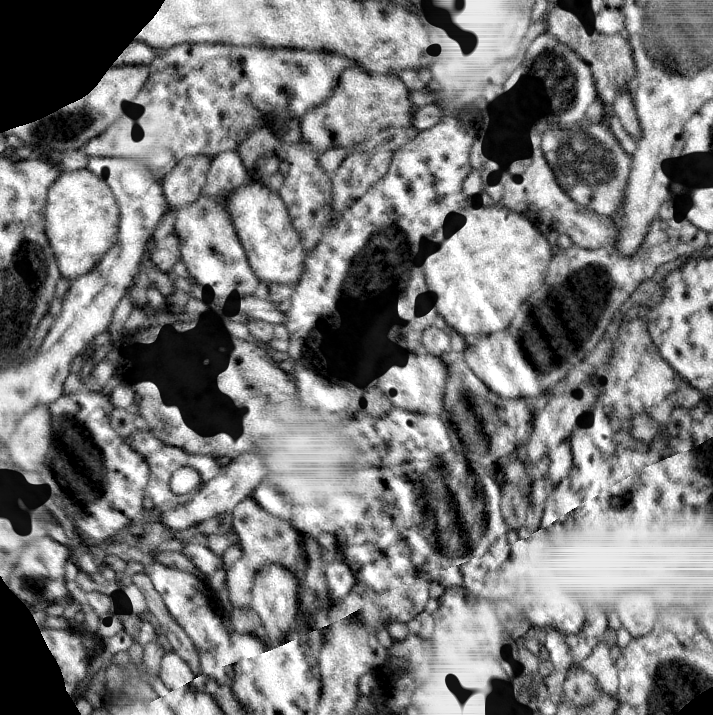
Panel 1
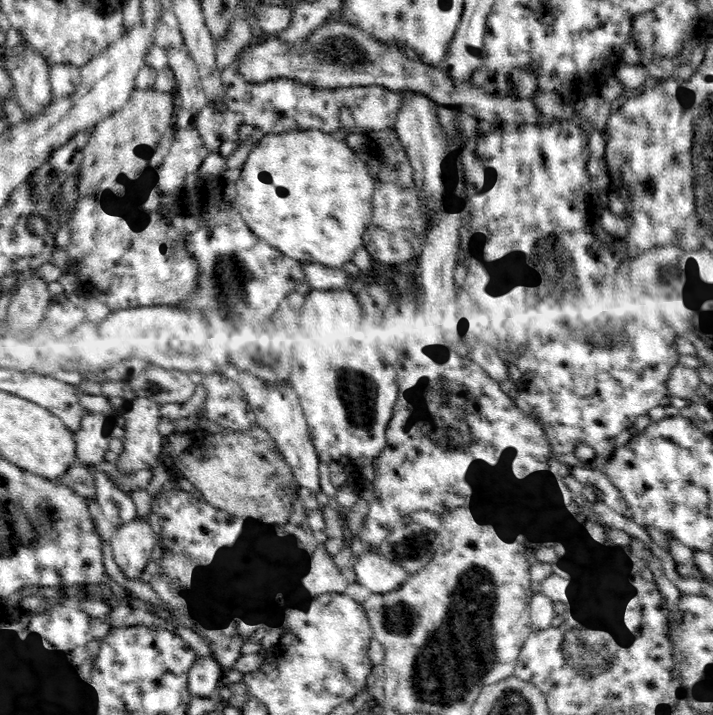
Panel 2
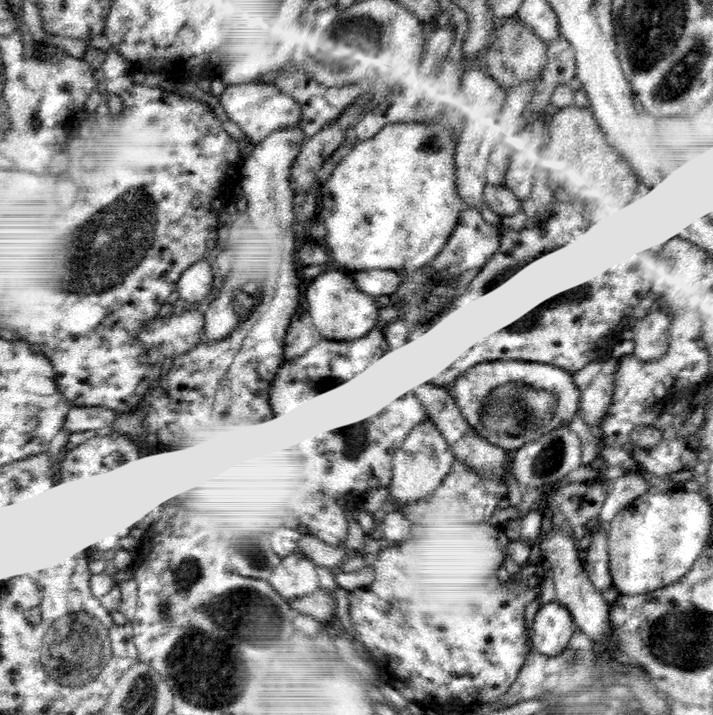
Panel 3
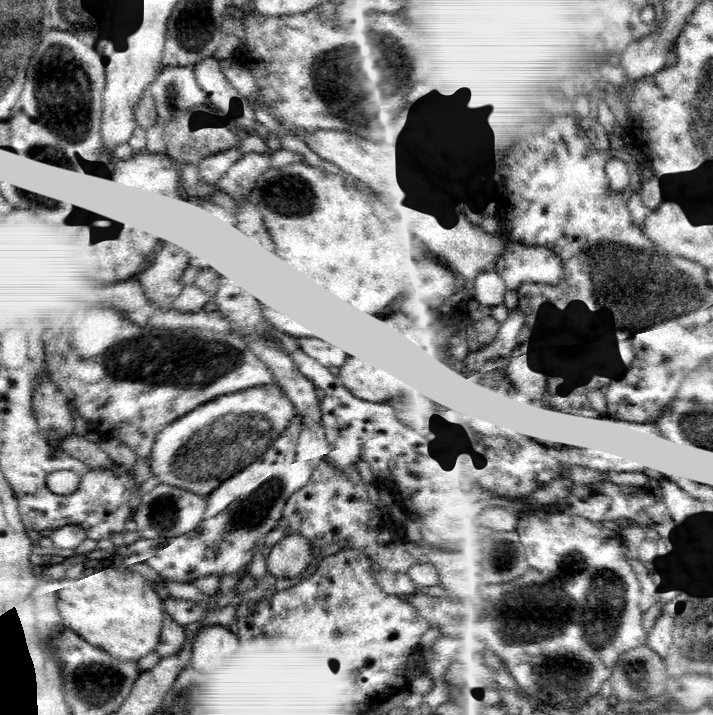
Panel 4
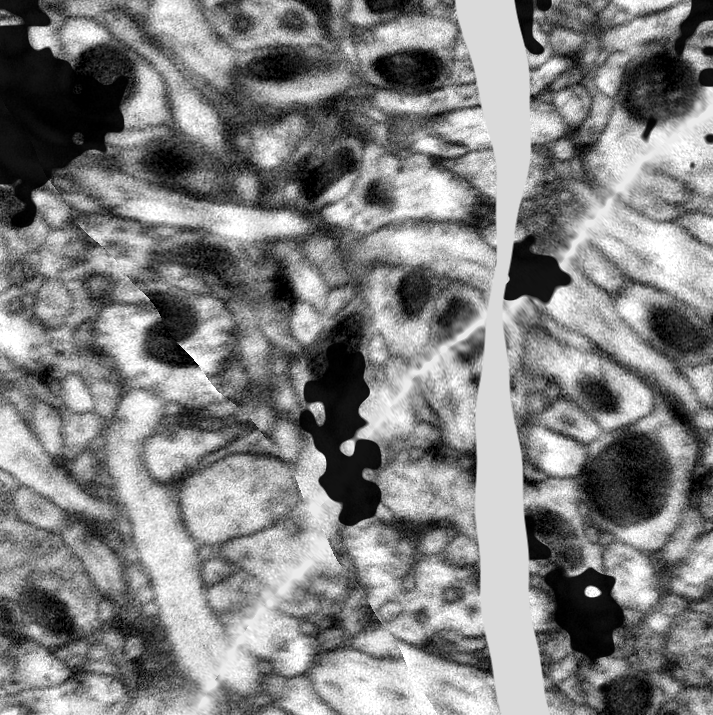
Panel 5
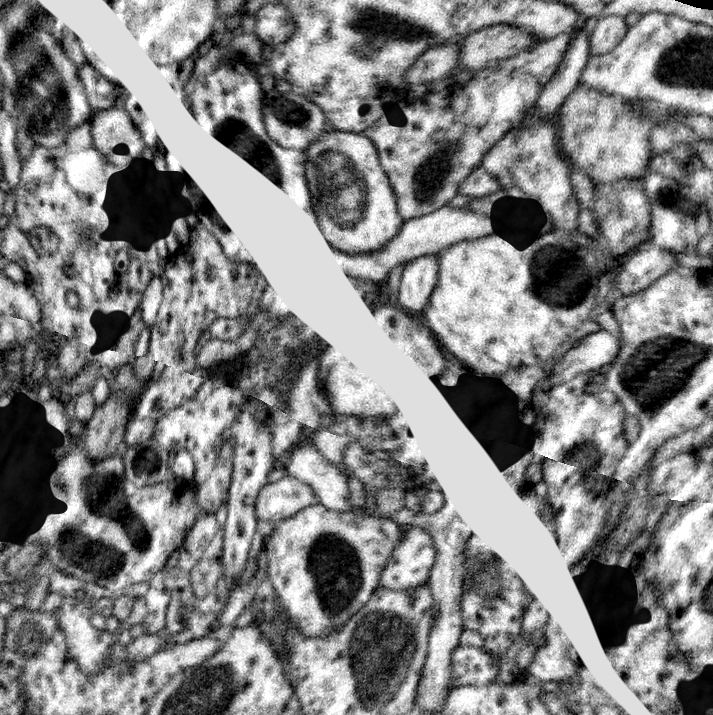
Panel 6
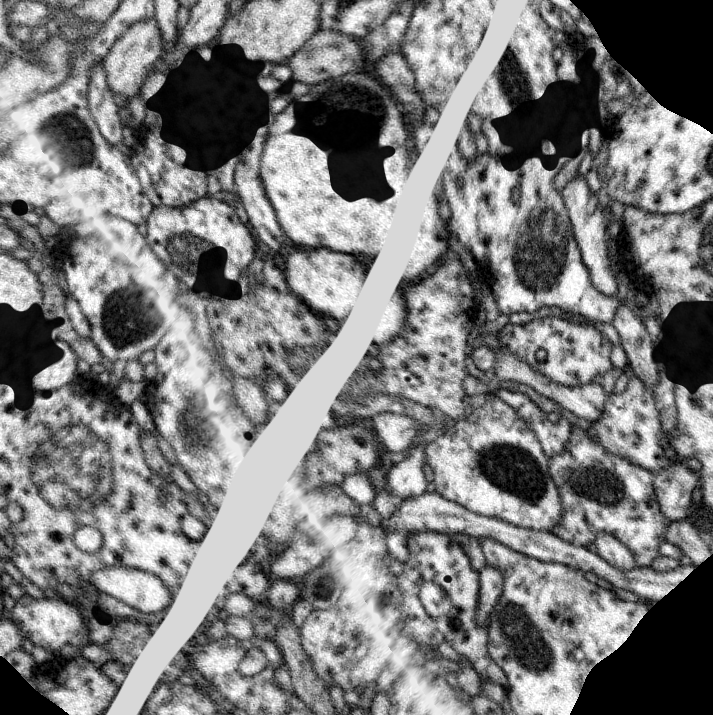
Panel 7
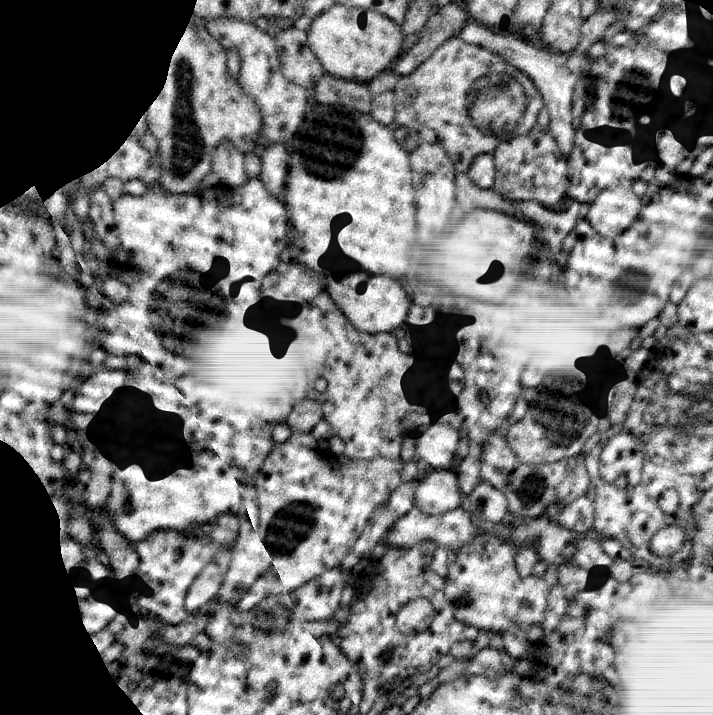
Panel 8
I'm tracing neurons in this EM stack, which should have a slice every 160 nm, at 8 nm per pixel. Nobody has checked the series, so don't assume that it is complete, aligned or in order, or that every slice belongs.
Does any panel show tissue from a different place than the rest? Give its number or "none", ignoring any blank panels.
5

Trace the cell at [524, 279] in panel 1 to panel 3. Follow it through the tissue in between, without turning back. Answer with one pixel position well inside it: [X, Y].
[391, 202]

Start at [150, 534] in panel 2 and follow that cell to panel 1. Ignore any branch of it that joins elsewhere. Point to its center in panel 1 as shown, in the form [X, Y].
[27, 448]

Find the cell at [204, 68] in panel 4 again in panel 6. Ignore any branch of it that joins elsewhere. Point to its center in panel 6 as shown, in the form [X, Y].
[636, 274]

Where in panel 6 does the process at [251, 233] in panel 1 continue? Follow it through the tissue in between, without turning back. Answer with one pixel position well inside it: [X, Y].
[353, 203]

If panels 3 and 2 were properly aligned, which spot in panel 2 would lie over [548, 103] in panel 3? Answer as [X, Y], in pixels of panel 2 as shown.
[183, 75]

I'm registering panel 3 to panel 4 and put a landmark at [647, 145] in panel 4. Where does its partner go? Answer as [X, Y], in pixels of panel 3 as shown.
[55, 137]

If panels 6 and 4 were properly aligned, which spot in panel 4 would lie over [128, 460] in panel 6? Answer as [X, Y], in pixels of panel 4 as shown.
[505, 578]

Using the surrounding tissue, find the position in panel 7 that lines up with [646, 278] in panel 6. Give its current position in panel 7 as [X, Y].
[401, 50]

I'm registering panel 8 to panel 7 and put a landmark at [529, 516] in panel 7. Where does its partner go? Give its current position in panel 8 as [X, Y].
[296, 566]

